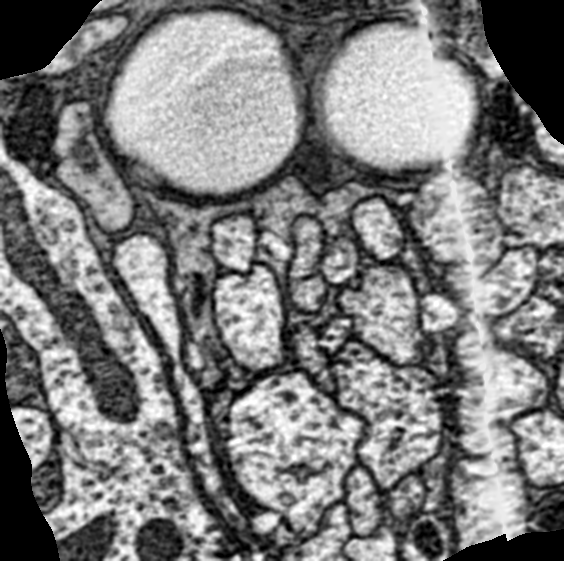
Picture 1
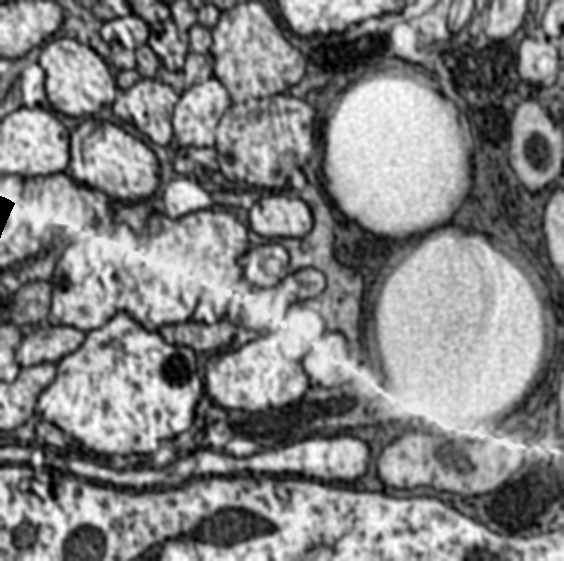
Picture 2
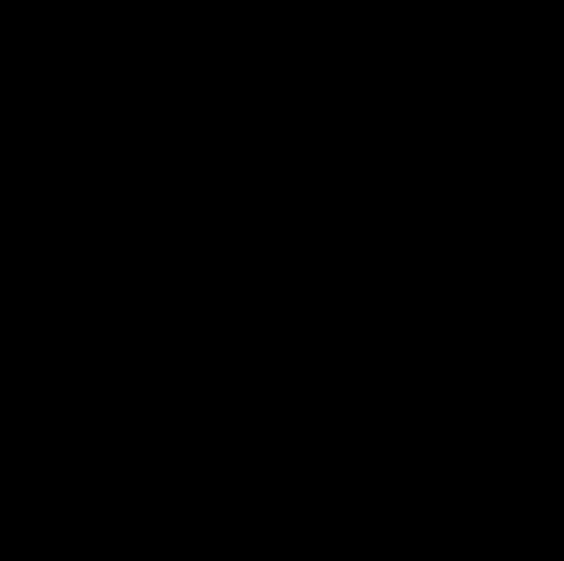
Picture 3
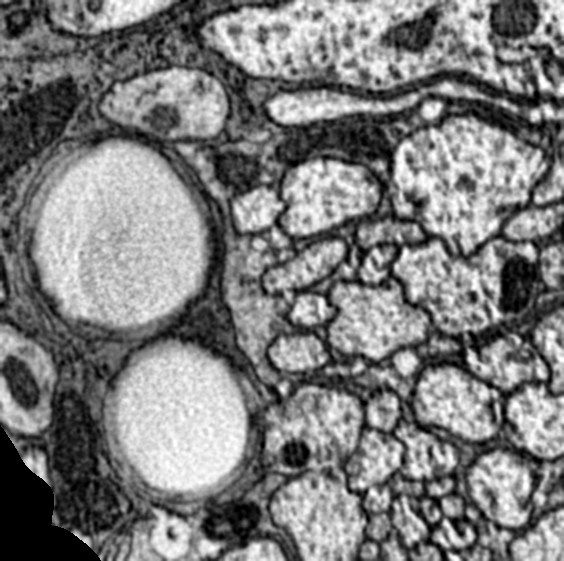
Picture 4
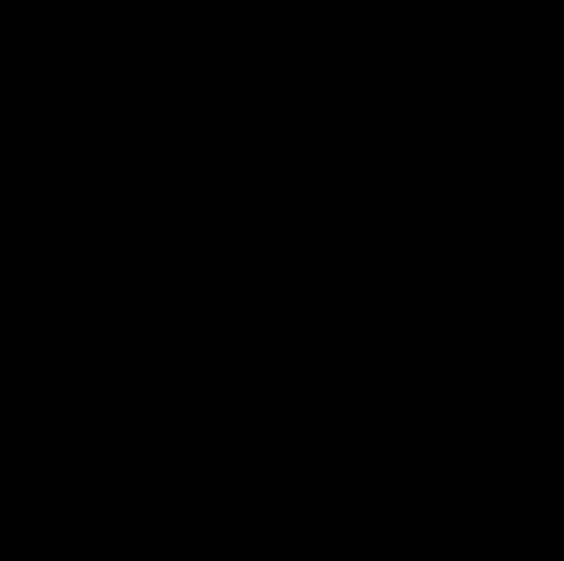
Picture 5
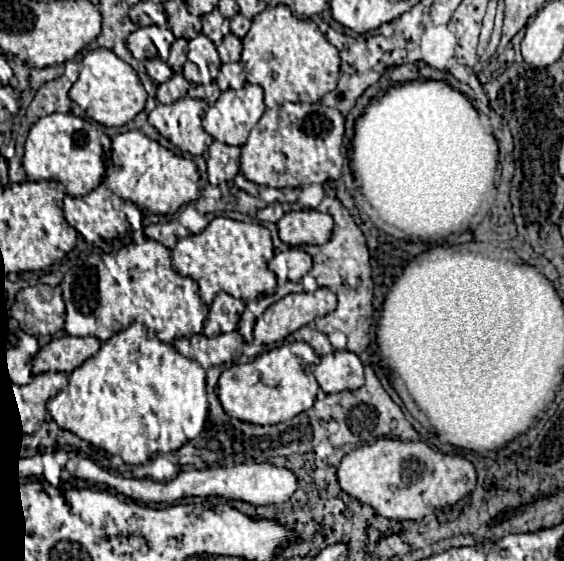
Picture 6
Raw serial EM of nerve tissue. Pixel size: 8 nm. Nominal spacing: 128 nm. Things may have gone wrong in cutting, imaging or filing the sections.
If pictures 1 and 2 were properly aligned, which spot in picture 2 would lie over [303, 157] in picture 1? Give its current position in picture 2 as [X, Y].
[376, 260]

